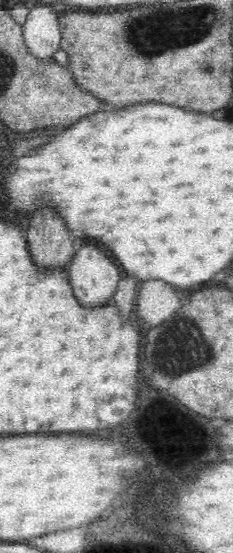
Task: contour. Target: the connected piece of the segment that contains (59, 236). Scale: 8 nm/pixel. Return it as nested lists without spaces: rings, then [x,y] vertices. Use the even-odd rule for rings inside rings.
[[[42,208],[28,228],[32,260],[40,268],[66,266],[74,254],[74,236],[54,208]]]

